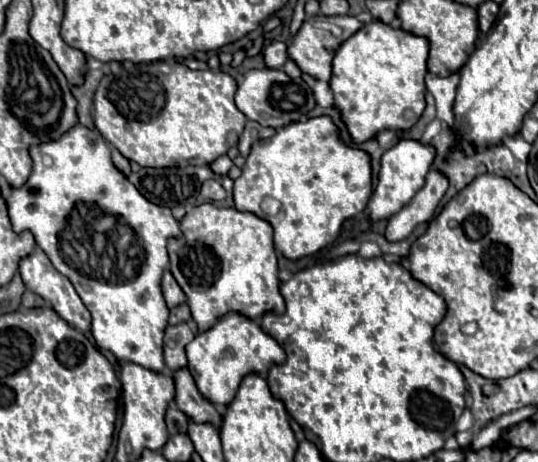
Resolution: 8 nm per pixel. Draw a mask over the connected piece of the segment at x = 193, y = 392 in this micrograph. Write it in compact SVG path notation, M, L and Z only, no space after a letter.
M181 367L173 373L175 381L175 405L181 409L193 423L211 423L213 427L221 427L223 417L217 413L217 409L203 399L199 389L195 387L195 381L187 367Z

